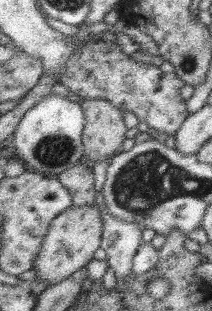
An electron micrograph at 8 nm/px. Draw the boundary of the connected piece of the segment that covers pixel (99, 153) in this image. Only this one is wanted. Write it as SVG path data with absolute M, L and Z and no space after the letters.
M82 98L80 104L87 120L83 138L85 156L95 164L113 159L127 135L123 111L106 99Z

